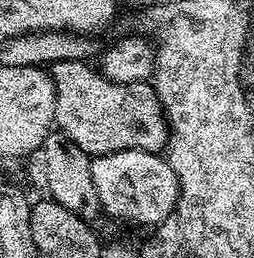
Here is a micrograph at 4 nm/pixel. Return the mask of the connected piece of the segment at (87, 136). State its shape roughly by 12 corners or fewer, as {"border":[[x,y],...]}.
{"border":[[50,64],[54,126],[86,155],[162,152],[150,82]]}

